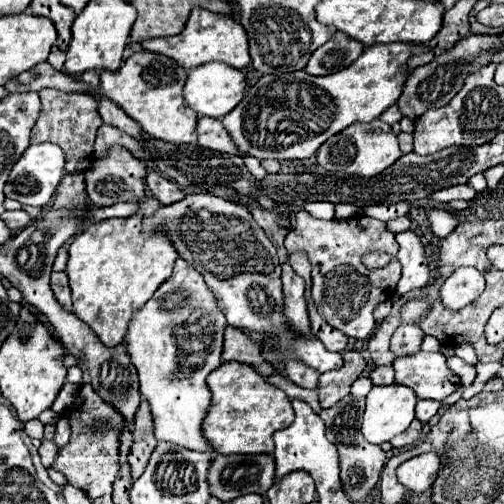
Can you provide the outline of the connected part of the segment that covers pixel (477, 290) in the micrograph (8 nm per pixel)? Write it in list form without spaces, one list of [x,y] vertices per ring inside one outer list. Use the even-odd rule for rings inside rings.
[[[473,267],[469,269],[457,269],[445,281],[440,289],[440,299],[449,309],[459,311],[459,307],[465,307],[475,301],[485,289],[483,275]]]

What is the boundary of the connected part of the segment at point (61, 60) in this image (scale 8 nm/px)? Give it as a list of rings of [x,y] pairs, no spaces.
[[[56,45],[51,49],[47,62],[57,71],[61,71],[66,61],[66,52],[61,51]]]

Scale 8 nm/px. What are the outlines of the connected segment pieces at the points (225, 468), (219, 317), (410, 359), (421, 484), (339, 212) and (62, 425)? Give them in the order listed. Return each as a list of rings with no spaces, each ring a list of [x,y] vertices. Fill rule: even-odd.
[[[217,455],[211,461],[207,483],[219,501],[233,501],[247,493],[265,495],[275,483],[271,455]]]
[[[177,259],[173,275],[165,283],[161,283],[155,295],[141,309],[135,311],[123,343],[127,347],[127,355],[131,357],[131,363],[137,367],[141,395],[147,399],[151,407],[157,441],[169,441],[169,443],[183,445],[187,449],[213,453],[211,445],[203,441],[203,433],[201,433],[201,423],[203,423],[203,417],[207,415],[207,405],[211,403],[211,391],[205,379],[223,361],[221,351],[223,351],[225,327],[227,327],[225,315],[217,307],[217,301],[213,293],[209,291],[209,287],[205,285],[203,275],[199,275],[183,259]]]
[[[419,351],[415,355],[399,357],[395,359],[393,369],[395,381],[411,387],[419,399],[443,401],[461,385],[459,377],[447,367],[447,359],[441,353]]]
[[[423,453],[417,455],[397,469],[397,479],[409,491],[425,493],[431,489],[435,477],[439,473],[439,455],[437,453]]]
[[[339,203],[339,205],[335,205],[335,219],[351,219],[351,217],[355,217],[357,215],[357,207],[355,205],[343,205],[343,203]]]
[[[61,415],[59,423],[57,423],[57,433],[55,433],[55,443],[57,445],[67,445],[69,441],[69,435],[71,435],[71,427],[69,427],[69,419],[65,415]]]

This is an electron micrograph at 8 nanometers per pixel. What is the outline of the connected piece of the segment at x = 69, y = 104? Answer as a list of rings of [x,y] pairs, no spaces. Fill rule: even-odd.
[[[43,89],[39,91],[41,97],[41,115],[31,131],[31,143],[43,143],[51,141],[59,145],[65,153],[65,171],[67,173],[83,173],[93,155],[93,143],[95,133],[101,127],[101,117],[97,113],[97,99],[87,93],[63,93],[57,89]]]

